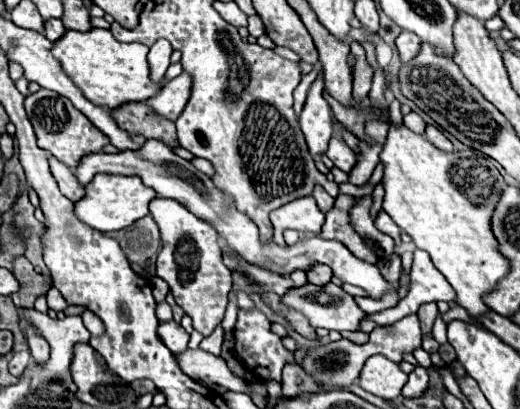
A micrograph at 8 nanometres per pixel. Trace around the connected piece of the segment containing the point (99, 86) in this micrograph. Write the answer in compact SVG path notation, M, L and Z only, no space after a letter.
M92 28L88 32L66 30L60 42L52 44L52 56L60 62L68 78L82 90L82 94L104 108L116 108L124 102L146 100L154 96L162 84L152 84L146 62L148 46L140 42L122 44L118 42L110 30Z

